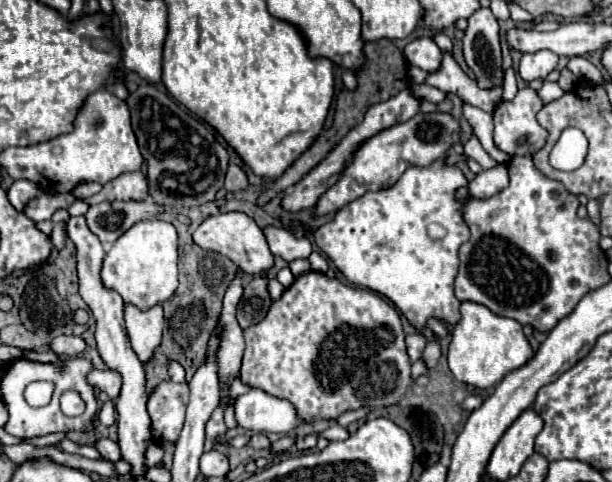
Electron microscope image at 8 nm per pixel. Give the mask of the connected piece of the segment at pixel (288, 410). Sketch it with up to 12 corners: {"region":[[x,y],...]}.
{"region":[[258,388],[234,410],[250,432],[288,434],[304,422],[288,400]]}

